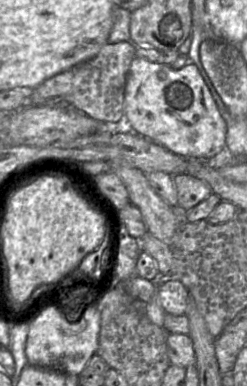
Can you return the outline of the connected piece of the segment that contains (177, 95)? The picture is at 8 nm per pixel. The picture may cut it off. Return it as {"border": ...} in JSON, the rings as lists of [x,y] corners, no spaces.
{"border":[[[135,56],[125,87],[124,117],[134,133],[190,160],[208,161],[226,151],[226,121],[194,63],[174,70]]]}

